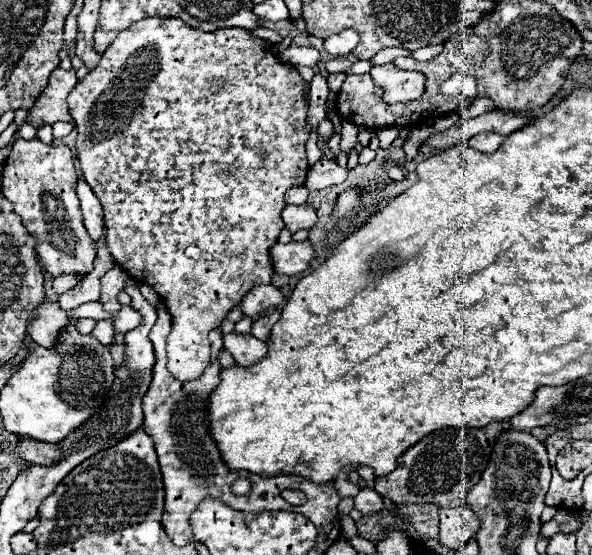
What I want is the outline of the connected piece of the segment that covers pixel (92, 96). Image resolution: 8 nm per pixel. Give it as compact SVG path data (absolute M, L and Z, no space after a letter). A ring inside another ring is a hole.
M144 18L132 26L128 26L124 32L120 32L120 36L116 36L116 40L108 46L108 50L102 54L102 60L98 62L98 66L94 70L90 70L82 80L78 80L78 84L74 86L74 90L68 94L68 108L70 108L70 116L76 120L76 128L78 128L78 140L76 140L76 150L78 150L78 160L80 160L80 168L82 168L82 174L86 178L86 182L90 184L92 192L98 196L102 208L104 208L104 228L106 228L106 244L110 248L110 254L112 258L116 260L118 266L122 266L126 270L126 274L130 274L132 278L136 278L138 282L144 282L148 286L152 286L160 298L164 300L164 306L168 308L170 316L172 316L172 332L168 336L168 370L172 372L174 378L178 380L196 380L204 368L208 366L210 362L210 342L208 342L208 332L216 326L220 326L222 318L246 296L246 292L252 288L252 286L258 286L258 284L270 284L270 278L274 274L274 268L272 268L272 260L270 260L270 248L272 244L276 242L280 230L284 228L284 222L280 218L280 212L284 210L284 194L288 188L292 186L304 186L304 180L306 180L306 172L308 172L308 160L306 160L306 140L308 140L308 132L310 132L310 126L306 122L306 112L308 112L308 100L306 100L306 88L308 84L302 80L302 76L298 74L296 68L292 68L292 64L284 64L280 62L278 54L270 50L268 42L266 40L260 40L256 38L250 30L244 30L244 28L220 28L220 30L214 30L214 32L202 32L202 30L196 30L196 28L190 28L188 24L184 24L182 20L178 18ZM212 78L222 78L224 86L218 90L218 92L212 92L210 86L208 86L208 80Z

